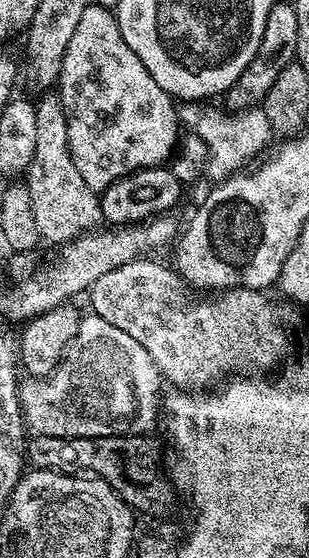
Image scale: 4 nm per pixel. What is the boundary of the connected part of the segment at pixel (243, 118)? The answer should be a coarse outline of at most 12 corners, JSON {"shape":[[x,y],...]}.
{"shape":[[206,101],[177,110],[209,149],[215,183],[251,166],[274,138],[260,107],[228,114]]}

